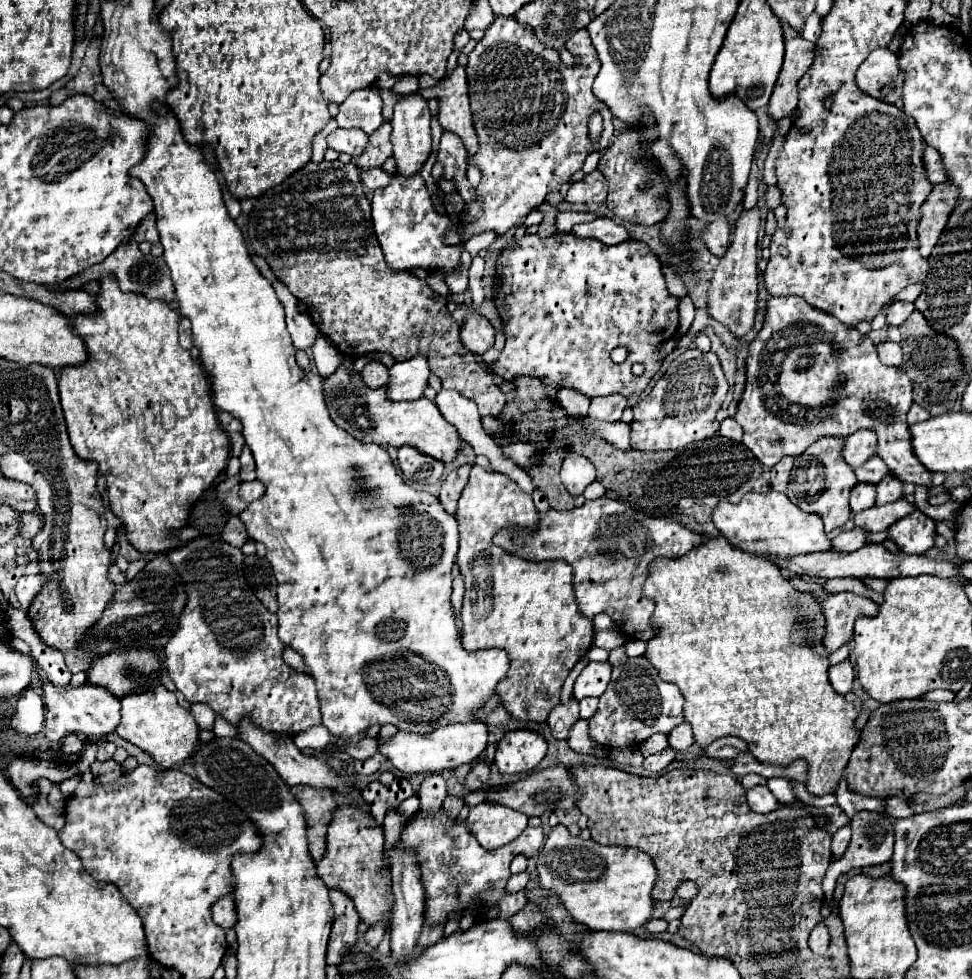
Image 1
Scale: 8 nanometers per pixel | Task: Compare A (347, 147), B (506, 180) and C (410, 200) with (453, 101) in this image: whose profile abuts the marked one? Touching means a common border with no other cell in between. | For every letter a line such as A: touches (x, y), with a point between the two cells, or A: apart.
A: apart
B: touches (471, 112)
C: apart

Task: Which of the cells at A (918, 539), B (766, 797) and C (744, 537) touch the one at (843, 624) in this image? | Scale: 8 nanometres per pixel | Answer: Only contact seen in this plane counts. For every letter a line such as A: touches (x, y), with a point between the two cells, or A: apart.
A: apart
B: apart
C: apart

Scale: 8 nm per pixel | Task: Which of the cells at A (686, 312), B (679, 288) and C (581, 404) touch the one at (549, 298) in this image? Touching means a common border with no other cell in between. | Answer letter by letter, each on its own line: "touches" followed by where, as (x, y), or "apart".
A: touches (677, 314)
B: touches (666, 285)
C: touches (576, 390)

